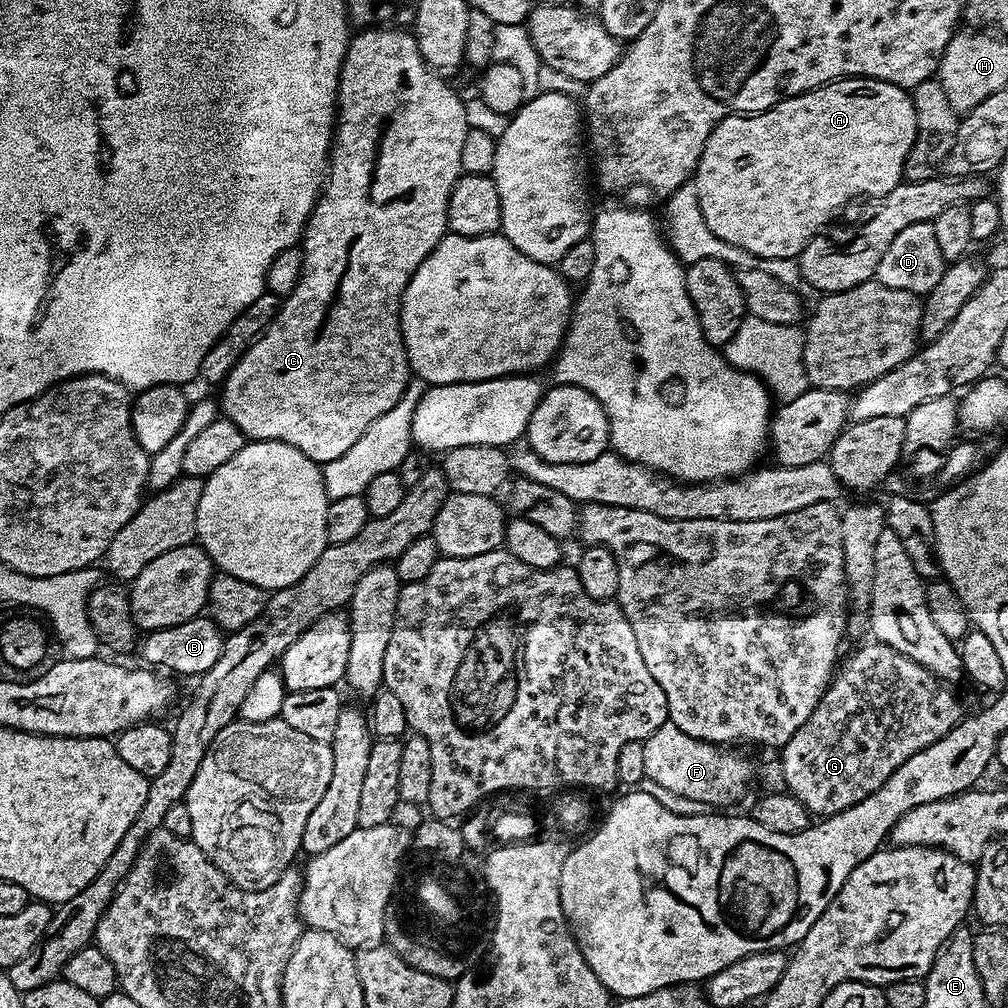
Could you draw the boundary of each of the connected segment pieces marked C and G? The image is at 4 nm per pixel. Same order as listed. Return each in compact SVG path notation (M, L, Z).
M368 26L357 32L360 33L357 36L355 33L348 41L348 49L340 71L336 91L336 126L332 150L328 157L326 179L310 218L304 223L302 237L304 261L301 276L293 292L283 297L274 322L270 322L263 336L256 339L254 346L250 346L246 354L242 354L238 366L230 370L230 374L219 389L220 396L218 395L218 404L223 415L230 422L234 422L234 426L238 426L238 430L242 430L249 441L277 440L289 443L320 466L332 459L341 458L350 446L362 438L363 432L376 418L382 417L382 414L398 402L404 387L408 384L410 369L400 329L400 299L404 296L414 270L422 266L424 259L448 232L448 203L452 188L462 175L460 170L462 142L466 139L469 129L464 109L465 101L448 85L451 83L445 77L433 72L432 67L422 58L416 45L416 37L411 31L401 30L396 26Z
M869 642L861 643L859 647L857 647L861 648L849 658L848 665L844 668L844 673L842 673L842 668L839 675L832 680L828 689L824 691L824 697L818 702L818 706L812 711L810 718L783 744L782 751L778 756L782 766L782 773L785 774L787 791L805 807L807 812L816 818L833 816L842 810L846 810L850 806L854 806L858 802L862 802L862 798L866 798L874 790L878 790L878 788L886 782L886 778L890 778L890 774L894 774L894 770L898 770L898 766L902 766L902 762L906 762L906 758L918 754L918 750L930 746L935 740L941 740L941 738L943 738L950 729L955 728L962 719L960 700L948 689L951 687L949 687L945 681L937 680L933 672L926 670L922 666L918 666L918 662L914 662L910 658L898 654L890 646L879 642L868 643Z

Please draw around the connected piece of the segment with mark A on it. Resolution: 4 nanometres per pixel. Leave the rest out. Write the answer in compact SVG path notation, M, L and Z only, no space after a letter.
M845 78L833 80L831 84L823 84L821 88L812 88L797 96L788 96L778 101L773 108L755 114L737 114L727 116L719 126L710 134L706 146L702 150L702 158L696 167L694 181L697 184L698 206L701 207L702 217L710 230L731 246L741 247L754 256L762 259L770 258L796 258L800 251L806 247L813 236L821 231L820 228L847 200L855 196L876 196L883 198L894 190L894 186L902 183L904 163L912 149L916 137L916 115L912 105L912 97L905 89L885 80L869 80L867 78Z

